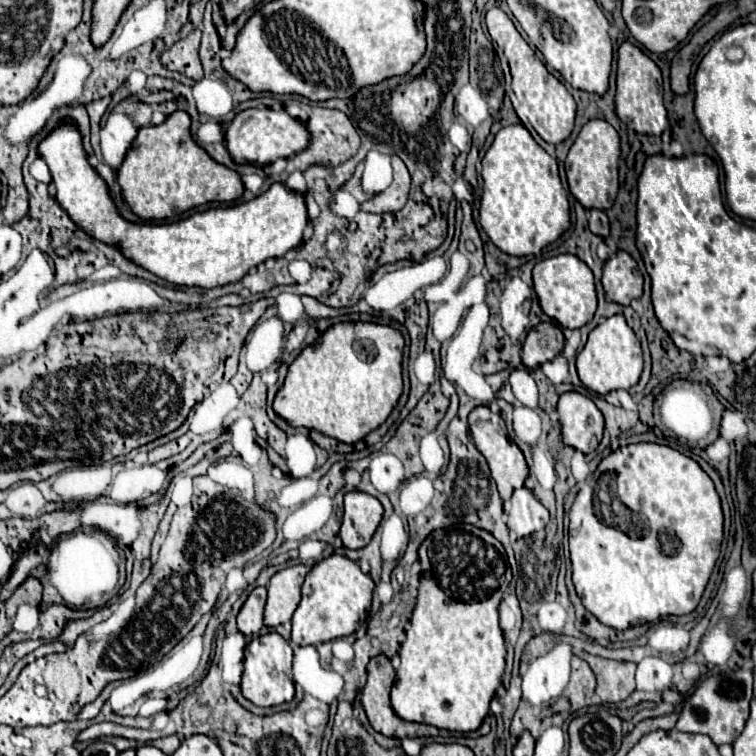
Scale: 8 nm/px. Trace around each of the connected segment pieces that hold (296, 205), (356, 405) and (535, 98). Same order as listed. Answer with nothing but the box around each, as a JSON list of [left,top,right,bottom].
[[39,124,309,288],[273,322,403,444],[485,8,575,144]]

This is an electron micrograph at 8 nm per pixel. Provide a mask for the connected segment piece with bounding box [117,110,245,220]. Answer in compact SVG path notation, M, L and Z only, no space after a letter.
M183 110L173 112L159 126L139 128L135 142L117 170L117 182L131 210L143 220L171 218L173 208L187 212L207 202L233 202L239 200L245 190L235 170L215 162L193 140L191 118Z

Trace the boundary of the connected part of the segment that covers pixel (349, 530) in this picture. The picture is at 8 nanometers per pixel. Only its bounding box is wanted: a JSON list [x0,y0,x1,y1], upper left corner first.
[339,490,383,548]

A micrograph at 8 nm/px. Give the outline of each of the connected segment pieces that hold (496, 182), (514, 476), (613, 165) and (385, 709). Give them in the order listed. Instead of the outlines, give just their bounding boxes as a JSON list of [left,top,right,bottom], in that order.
[[479,124,571,256],[469,406,529,500],[565,120,619,210],[361,654,439,738]]

